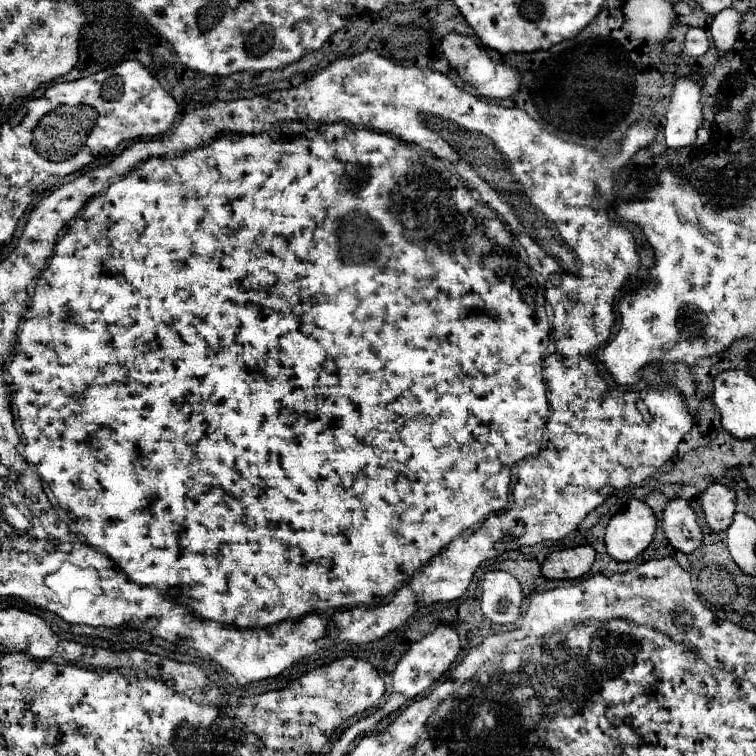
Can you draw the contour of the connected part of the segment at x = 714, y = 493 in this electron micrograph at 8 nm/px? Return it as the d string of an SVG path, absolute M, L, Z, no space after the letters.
M712 484L700 498L706 522L712 530L726 530L732 524L736 494L724 484Z

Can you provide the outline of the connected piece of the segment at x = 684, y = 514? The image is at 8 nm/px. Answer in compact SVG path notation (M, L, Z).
M670 500L664 508L662 520L662 528L676 550L690 554L702 544L702 526L698 524L698 516L688 500Z

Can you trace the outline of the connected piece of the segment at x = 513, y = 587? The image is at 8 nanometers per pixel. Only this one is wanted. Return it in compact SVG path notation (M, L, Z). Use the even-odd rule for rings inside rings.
M486 572L480 602L486 618L496 624L512 624L520 616L522 588L518 580L508 572Z

